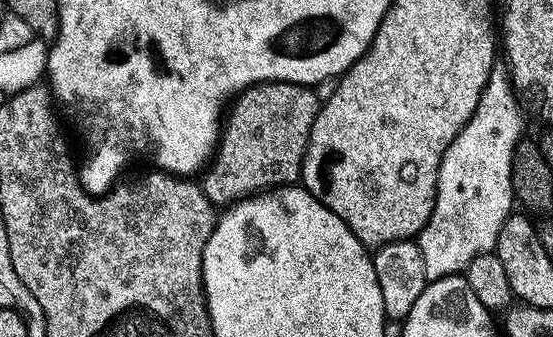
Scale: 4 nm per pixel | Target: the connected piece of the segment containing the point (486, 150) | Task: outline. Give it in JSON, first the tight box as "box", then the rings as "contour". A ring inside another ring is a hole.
{"box":[417,65,523,281],"contour":[[[495,65],[469,122],[445,150],[433,214],[417,237],[428,281],[458,276],[473,258],[494,252],[501,226],[512,215],[511,163],[523,136],[523,116],[514,95],[506,67]]]}

